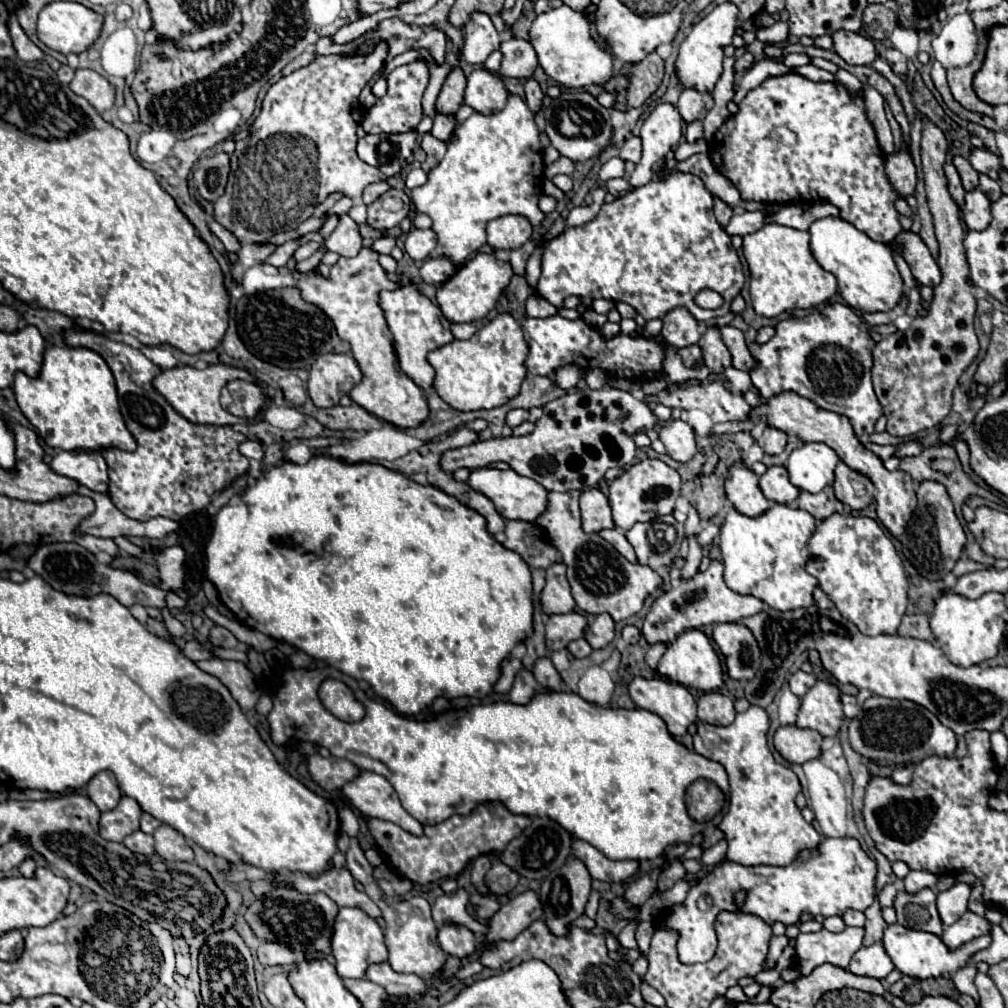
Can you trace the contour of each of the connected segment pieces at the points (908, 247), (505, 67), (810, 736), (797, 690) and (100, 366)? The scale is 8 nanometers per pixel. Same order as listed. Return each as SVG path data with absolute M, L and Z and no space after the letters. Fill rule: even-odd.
M902 230L896 240L902 242L902 258L910 266L914 278L924 286L938 286L942 280L942 272L920 236L910 230Z
M508 38L500 46L502 62L500 62L500 76L510 78L532 78L534 70L538 66L538 56L528 40L520 38Z
M794 724L780 726L774 734L774 748L792 764L804 764L820 756L822 736L816 730L798 728Z
M796 670L796 672L790 676L788 684L790 684L790 690L792 690L796 696L802 698L802 696L816 684L816 676L806 674L806 672L802 672L802 670Z
M50 344L44 352L44 362L36 378L26 376L24 372L16 372L14 376L14 394L16 402L20 404L24 416L38 428L40 436L46 440L48 446L60 448L60 450L100 450L100 448L122 448L122 450L134 450L136 440L128 432L124 418L118 408L118 394L116 394L116 382L114 376L104 362L104 358L88 348L72 348L72 346L56 346Z

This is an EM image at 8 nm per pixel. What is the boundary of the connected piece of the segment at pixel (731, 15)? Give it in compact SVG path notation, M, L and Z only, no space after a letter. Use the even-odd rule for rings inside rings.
M730 2L716 6L708 16L704 16L698 24L692 26L688 38L680 44L678 58L676 58L676 76L682 88L694 88L698 92L712 92L718 78L722 76L722 60L724 60L724 46L732 44L738 24L738 8Z

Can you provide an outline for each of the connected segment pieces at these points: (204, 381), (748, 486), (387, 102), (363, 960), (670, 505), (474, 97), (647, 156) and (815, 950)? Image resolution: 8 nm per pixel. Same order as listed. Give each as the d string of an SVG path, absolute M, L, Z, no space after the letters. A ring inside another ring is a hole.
M210 364L206 368L192 368L192 366L176 366L170 370L162 370L154 378L154 388L170 402L170 406L184 416L192 424L214 424L214 426L224 426L224 424L238 424L238 416L232 416L228 410L220 406L220 390L230 382L238 380L238 376L250 376L248 372L226 366L226 364Z
M736 462L730 468L726 480L726 496L732 506L746 516L758 516L772 506L772 502L762 494L758 486L758 476L744 462Z
M412 62L400 68L394 68L388 74L388 90L382 98L376 100L376 104L372 108L368 108L364 120L362 120L362 128L366 134L398 134L398 132L410 132L418 126L418 122L422 120L422 108L420 108L420 100L424 94L424 88L428 86L428 66L424 62Z
M340 908L332 936L332 956L340 978L364 978L370 964L380 964L388 958L382 928L374 918L364 914L360 908Z
M642 460L628 468L610 484L610 506L614 514L614 524L622 530L630 530L636 522L650 522L656 516L672 514L676 498L680 496L680 474L664 464L662 460Z
M484 68L472 70L468 76L468 86L464 90L464 104L480 114L494 114L506 104L508 90L498 74Z
M668 102L658 104L640 128L644 152L642 160L638 162L636 170L630 176L630 184L632 186L648 184L652 180L654 164L662 160L672 150L672 146L678 144L680 136L682 136L682 118L678 110Z
M846 926L842 932L834 934L828 930L818 930L810 934L800 934L796 938L796 964L800 976L808 976L820 964L834 964L848 970L852 954L862 946L864 928Z

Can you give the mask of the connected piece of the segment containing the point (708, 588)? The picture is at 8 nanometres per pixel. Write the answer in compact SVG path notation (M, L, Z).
M712 562L706 572L698 572L690 580L682 580L680 586L664 592L650 608L650 612L644 618L642 634L648 640L648 644L656 642L666 642L670 644L678 634L690 630L690 628L702 628L708 624L718 624L718 622L738 622L746 616L754 616L762 612L764 602L754 596L744 596L734 590L730 590L724 582L724 566L722 562Z

